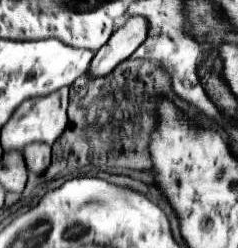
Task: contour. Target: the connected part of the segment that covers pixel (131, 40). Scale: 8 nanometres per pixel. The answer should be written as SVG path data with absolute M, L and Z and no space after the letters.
M141 16L127 18L107 40L107 44L93 56L89 76L107 76L121 60L127 60L145 40L147 22Z

